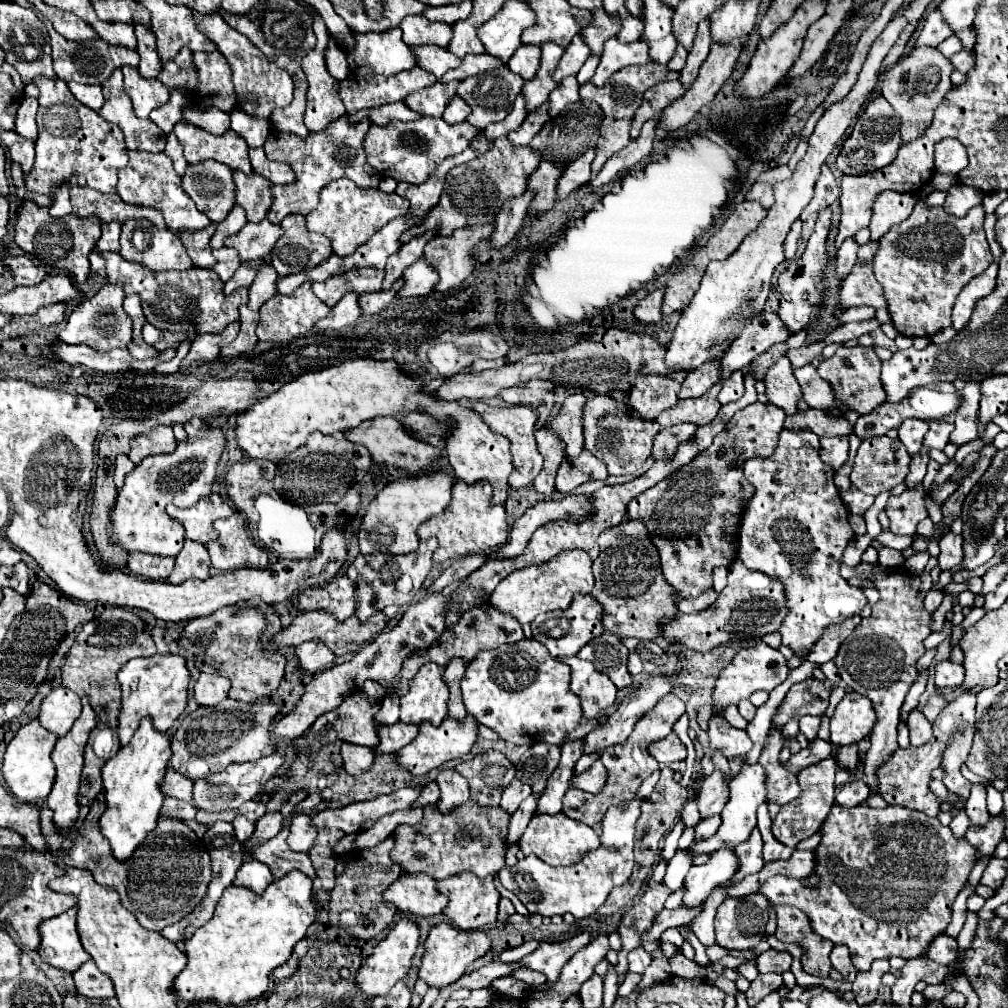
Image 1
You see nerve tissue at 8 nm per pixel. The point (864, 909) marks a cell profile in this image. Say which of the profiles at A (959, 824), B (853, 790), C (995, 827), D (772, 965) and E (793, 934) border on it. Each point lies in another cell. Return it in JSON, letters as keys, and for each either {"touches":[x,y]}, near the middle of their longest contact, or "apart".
{"A":{"touches":[955,835]},"B":{"touches":[849,807]},"C":{"touches":[972,846]},"D":"apart","E":{"touches":[808,920]}}

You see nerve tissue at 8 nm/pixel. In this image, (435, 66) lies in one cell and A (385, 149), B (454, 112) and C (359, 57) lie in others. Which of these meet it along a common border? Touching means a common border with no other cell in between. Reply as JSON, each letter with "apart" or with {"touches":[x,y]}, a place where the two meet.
{"A":"apart","B":"apart","C":{"touches":[414,55]}}

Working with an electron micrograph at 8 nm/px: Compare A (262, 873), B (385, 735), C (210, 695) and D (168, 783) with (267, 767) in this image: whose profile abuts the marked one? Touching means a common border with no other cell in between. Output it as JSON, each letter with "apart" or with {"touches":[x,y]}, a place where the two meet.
{"A":"apart","B":"apart","C":"apart","D":{"touches":[192,791]}}

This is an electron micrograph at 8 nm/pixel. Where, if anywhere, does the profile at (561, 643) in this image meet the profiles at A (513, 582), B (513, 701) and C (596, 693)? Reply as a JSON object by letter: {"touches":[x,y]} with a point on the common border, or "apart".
{"A":{"touches":[560,609]},"B":{"touches":[546,648]},"C":{"touches":[567,655]}}

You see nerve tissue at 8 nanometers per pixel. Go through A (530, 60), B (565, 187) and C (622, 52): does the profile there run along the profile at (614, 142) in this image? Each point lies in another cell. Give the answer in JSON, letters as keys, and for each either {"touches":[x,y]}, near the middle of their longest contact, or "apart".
{"A":"apart","B":{"touches":[591,163]},"C":"apart"}

